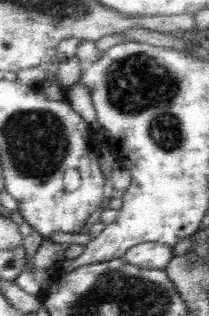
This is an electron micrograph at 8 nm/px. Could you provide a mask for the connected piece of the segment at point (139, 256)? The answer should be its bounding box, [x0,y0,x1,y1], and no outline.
[122,242,174,269]

